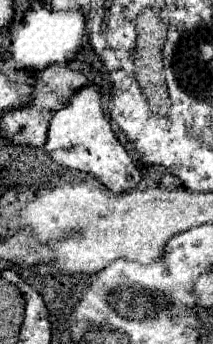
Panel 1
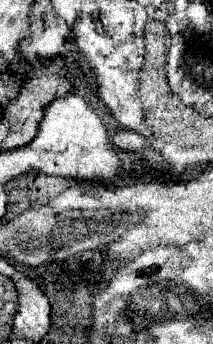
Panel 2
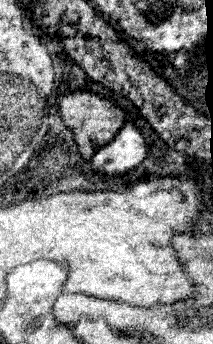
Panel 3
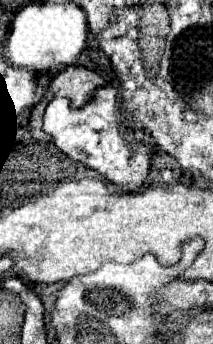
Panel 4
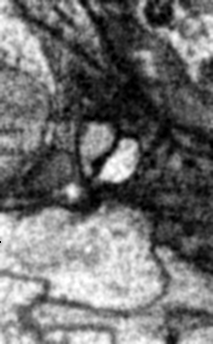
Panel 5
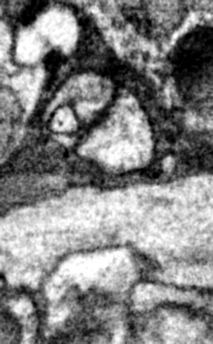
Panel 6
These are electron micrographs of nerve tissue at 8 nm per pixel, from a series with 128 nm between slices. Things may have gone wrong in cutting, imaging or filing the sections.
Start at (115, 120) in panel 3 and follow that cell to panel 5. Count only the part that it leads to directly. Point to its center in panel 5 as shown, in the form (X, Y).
(97, 139)

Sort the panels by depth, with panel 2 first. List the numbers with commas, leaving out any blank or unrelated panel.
2, 1, 4, 6, 3, 5

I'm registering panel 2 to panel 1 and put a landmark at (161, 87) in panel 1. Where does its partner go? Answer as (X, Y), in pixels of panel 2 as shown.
(162, 88)

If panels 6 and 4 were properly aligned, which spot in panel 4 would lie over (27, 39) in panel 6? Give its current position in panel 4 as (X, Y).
(26, 35)

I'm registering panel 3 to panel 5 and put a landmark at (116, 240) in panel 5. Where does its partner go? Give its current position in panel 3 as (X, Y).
(115, 240)

